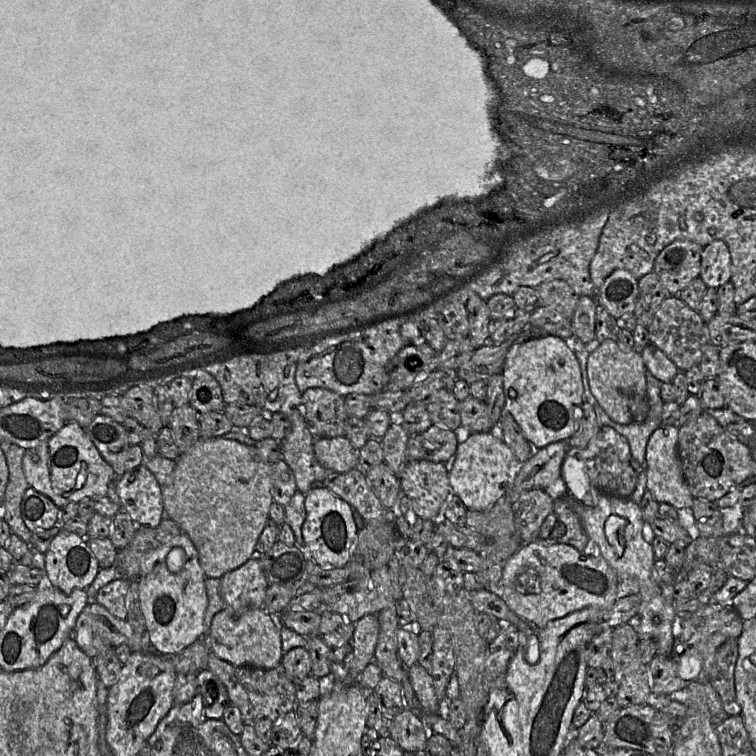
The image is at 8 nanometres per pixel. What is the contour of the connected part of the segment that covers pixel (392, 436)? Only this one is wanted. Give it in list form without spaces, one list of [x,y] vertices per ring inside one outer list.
[[[393,420],[381,439],[384,462],[399,477],[408,462],[407,447],[410,434],[399,420]]]

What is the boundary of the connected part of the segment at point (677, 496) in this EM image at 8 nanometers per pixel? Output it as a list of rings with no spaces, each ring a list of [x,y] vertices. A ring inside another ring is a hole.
[[[661,425],[651,434],[645,453],[644,469],[647,476],[647,490],[658,503],[668,503],[677,509],[691,509],[694,501],[686,484],[678,454],[679,428],[674,425]]]

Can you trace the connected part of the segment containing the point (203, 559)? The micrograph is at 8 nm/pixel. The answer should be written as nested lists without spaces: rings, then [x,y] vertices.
[[[223,437],[216,438],[199,438],[197,442],[185,453],[181,453],[176,460],[176,467],[173,471],[170,480],[161,486],[161,494],[163,499],[163,507],[165,510],[165,516],[175,521],[181,530],[186,533],[194,543],[198,555],[200,565],[205,573],[206,577],[219,578],[247,562],[251,557],[256,556],[255,546],[259,539],[261,532],[263,531],[267,520],[269,519],[269,510],[271,504],[274,502],[271,494],[272,486],[272,464],[261,461],[255,454],[255,450],[246,444],[242,444],[235,440],[226,439]]]

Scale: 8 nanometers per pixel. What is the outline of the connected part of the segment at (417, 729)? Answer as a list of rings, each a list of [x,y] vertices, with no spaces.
[[[404,709],[397,714],[393,720],[391,737],[407,752],[425,751],[427,729],[419,712]]]

